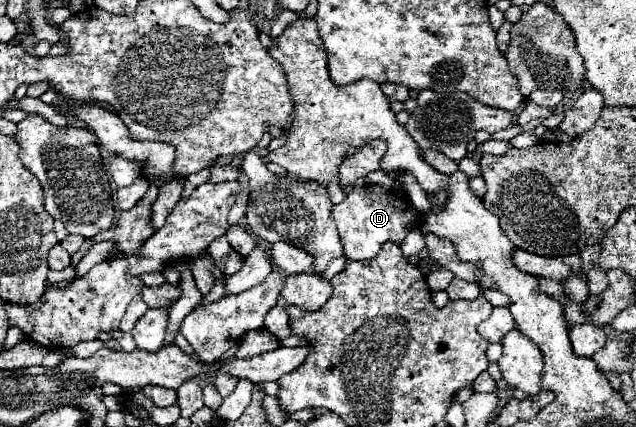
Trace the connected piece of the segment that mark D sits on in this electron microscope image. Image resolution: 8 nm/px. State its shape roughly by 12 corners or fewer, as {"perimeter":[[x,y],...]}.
{"perimeter":[[380,184],[332,206],[348,260],[400,246],[426,216]]}

